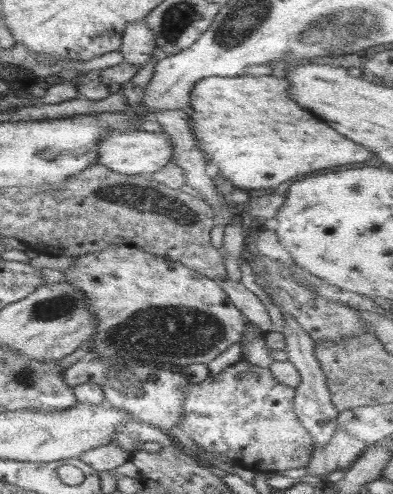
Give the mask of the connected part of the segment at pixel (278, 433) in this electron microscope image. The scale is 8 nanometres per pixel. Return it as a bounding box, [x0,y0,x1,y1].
[179,358,313,473]

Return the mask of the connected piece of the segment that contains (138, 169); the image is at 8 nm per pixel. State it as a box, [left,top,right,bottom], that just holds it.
[97,128,173,176]

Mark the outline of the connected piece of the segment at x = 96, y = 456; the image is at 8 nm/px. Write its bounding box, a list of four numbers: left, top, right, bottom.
[78,443,131,472]

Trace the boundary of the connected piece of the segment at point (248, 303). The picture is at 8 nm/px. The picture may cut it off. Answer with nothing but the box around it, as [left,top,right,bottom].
[221,279,272,333]

